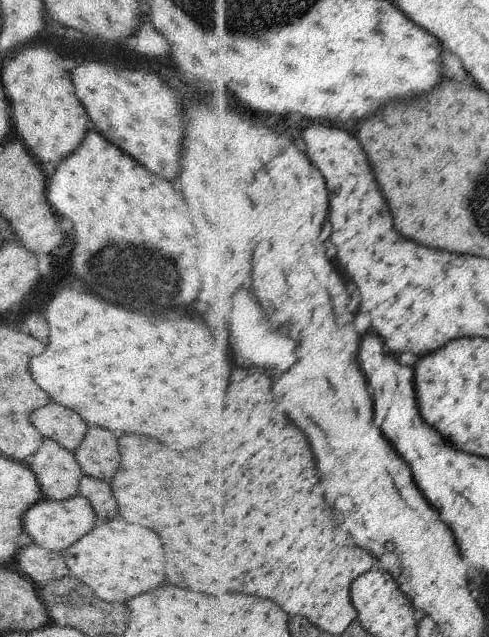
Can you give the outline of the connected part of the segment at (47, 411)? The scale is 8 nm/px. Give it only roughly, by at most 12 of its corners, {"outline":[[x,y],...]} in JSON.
{"outline":[[53,402],[31,415],[43,438],[71,452],[89,428],[74,410]]}

